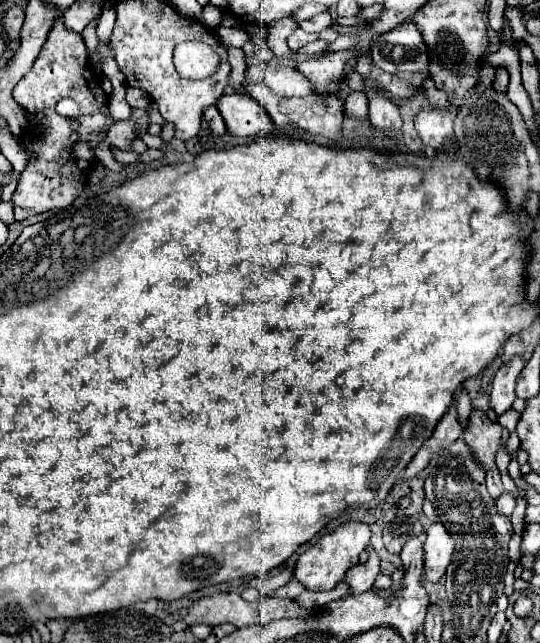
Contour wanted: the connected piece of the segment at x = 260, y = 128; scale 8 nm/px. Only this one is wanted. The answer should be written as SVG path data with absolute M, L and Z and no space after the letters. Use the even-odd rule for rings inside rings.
M222 95L216 107L228 131L236 137L254 137L274 131L274 123L270 121L268 113L250 95Z

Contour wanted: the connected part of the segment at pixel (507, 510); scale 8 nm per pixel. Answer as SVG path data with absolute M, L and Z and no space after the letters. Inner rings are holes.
M504 493L504 495L500 495L500 497L496 499L496 509L498 509L498 513L502 513L502 515L512 515L514 507L516 507L516 497L510 495L510 493Z

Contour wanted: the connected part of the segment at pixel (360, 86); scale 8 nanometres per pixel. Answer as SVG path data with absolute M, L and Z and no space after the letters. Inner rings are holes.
M346 67L346 80L348 81L348 85L350 85L350 89L354 91L364 91L364 79L360 74L356 71L352 72L350 67Z

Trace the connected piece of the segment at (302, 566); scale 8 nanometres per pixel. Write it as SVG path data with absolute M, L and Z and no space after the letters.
M360 521L342 523L342 525L334 527L334 531L330 531L328 535L322 535L316 545L312 545L308 551L304 551L298 557L294 575L310 591L332 589L332 587L336 587L336 583L340 583L344 579L344 573L358 563L358 555L368 547L368 543L370 543L370 525L360 523Z

